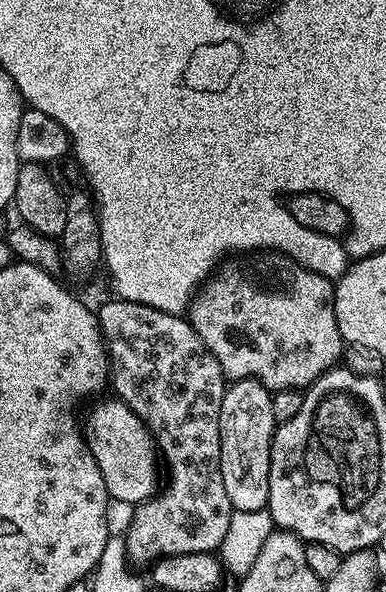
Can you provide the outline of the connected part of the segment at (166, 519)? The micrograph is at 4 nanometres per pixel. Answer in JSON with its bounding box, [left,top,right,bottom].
[96,298,234,564]

